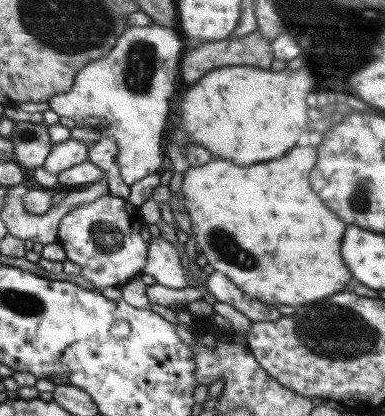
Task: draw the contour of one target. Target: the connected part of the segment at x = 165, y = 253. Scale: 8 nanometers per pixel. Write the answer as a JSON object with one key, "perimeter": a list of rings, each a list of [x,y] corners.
{"perimeter":[[[159,236],[151,238],[147,244],[148,259],[141,274],[152,276],[155,283],[165,288],[183,290],[187,287],[187,279],[177,249]]]}

